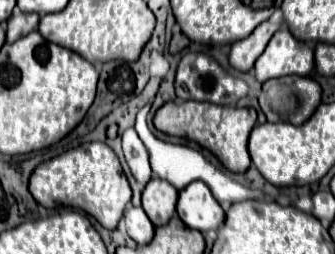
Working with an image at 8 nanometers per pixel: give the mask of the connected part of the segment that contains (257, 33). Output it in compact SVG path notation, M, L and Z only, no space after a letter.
M263 22L261 26L257 26L251 32L251 36L235 42L229 52L229 64L239 72L249 72L253 68L255 60L263 54L267 42L271 40L271 36L275 34L277 28L279 28L277 24Z

